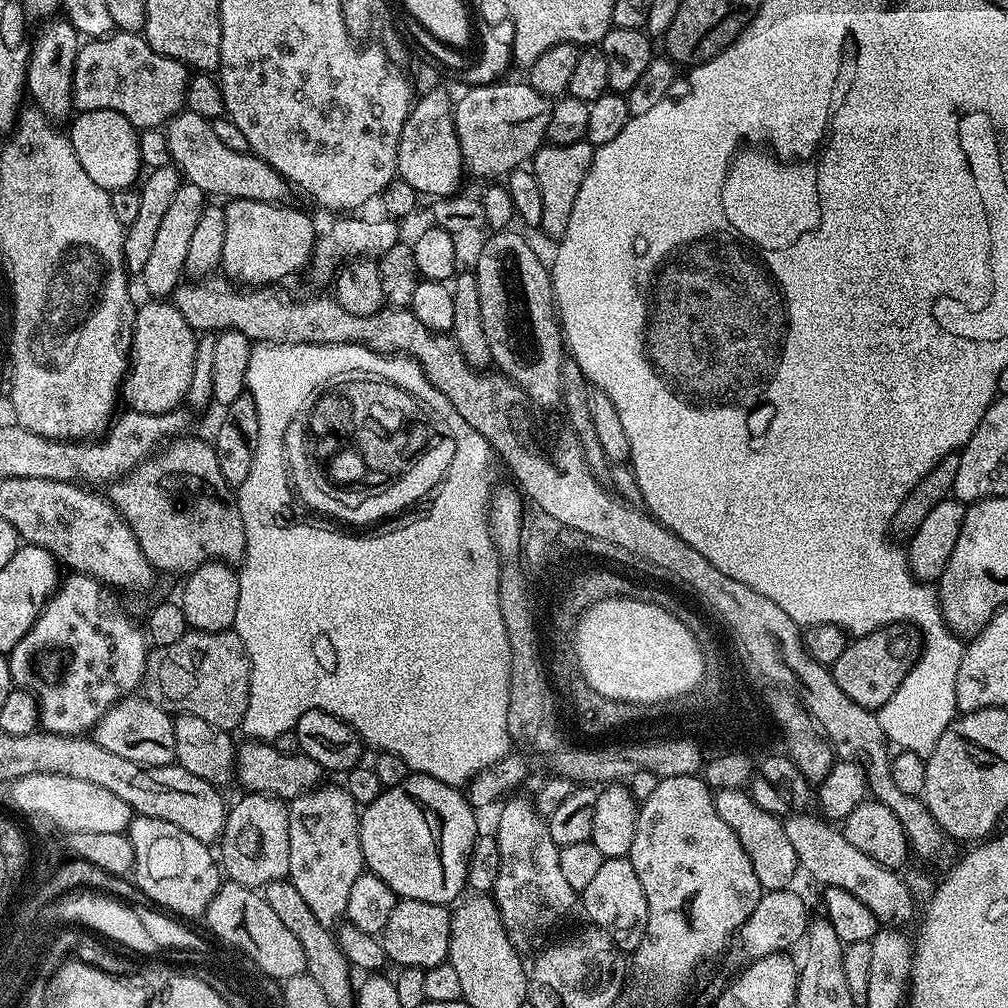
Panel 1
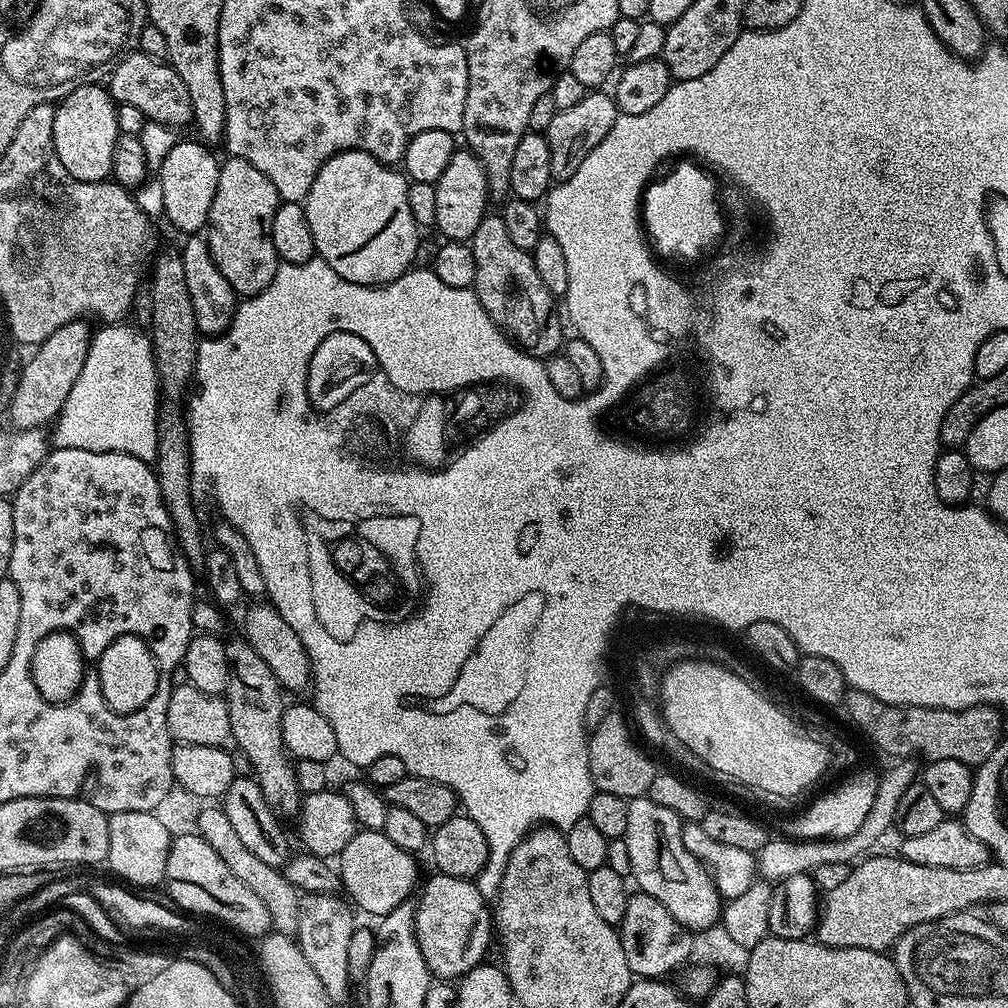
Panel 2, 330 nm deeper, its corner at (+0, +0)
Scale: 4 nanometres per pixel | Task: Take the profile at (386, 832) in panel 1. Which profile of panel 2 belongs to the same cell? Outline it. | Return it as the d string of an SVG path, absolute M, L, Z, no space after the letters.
M383 830L357 831L356 836L346 842L338 857L338 873L343 891L357 909L360 907L362 911L369 912L373 918L385 916L394 910L394 906L405 903L411 897L408 895L412 887L413 892L417 887L416 860L413 853L402 850L402 846L394 846Z

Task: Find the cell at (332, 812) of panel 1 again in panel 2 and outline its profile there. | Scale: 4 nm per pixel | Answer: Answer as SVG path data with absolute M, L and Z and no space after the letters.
M308 894L300 902L298 943L302 954L306 954L306 962L310 962L314 974L318 974L322 987L326 989L326 994L333 1002L346 999L348 991L354 988L354 982L350 978L348 955L346 954L350 934L354 927L351 911L353 912L353 909L339 895Z

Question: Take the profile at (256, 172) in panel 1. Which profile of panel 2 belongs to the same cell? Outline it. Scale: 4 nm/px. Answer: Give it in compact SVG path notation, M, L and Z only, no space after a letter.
M132 50L112 69L112 77L106 80L106 87L117 105L134 106L151 123L164 124L168 128L180 130L183 129L183 124L192 124L190 93L171 64L150 58L142 51Z

